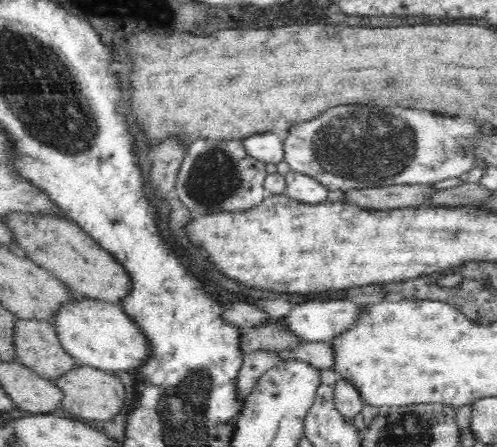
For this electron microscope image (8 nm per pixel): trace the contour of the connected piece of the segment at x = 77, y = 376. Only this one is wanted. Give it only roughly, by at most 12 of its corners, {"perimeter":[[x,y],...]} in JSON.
{"perimeter":[[76,365],[53,380],[61,408],[82,419],[108,420],[125,403],[112,372]]}

